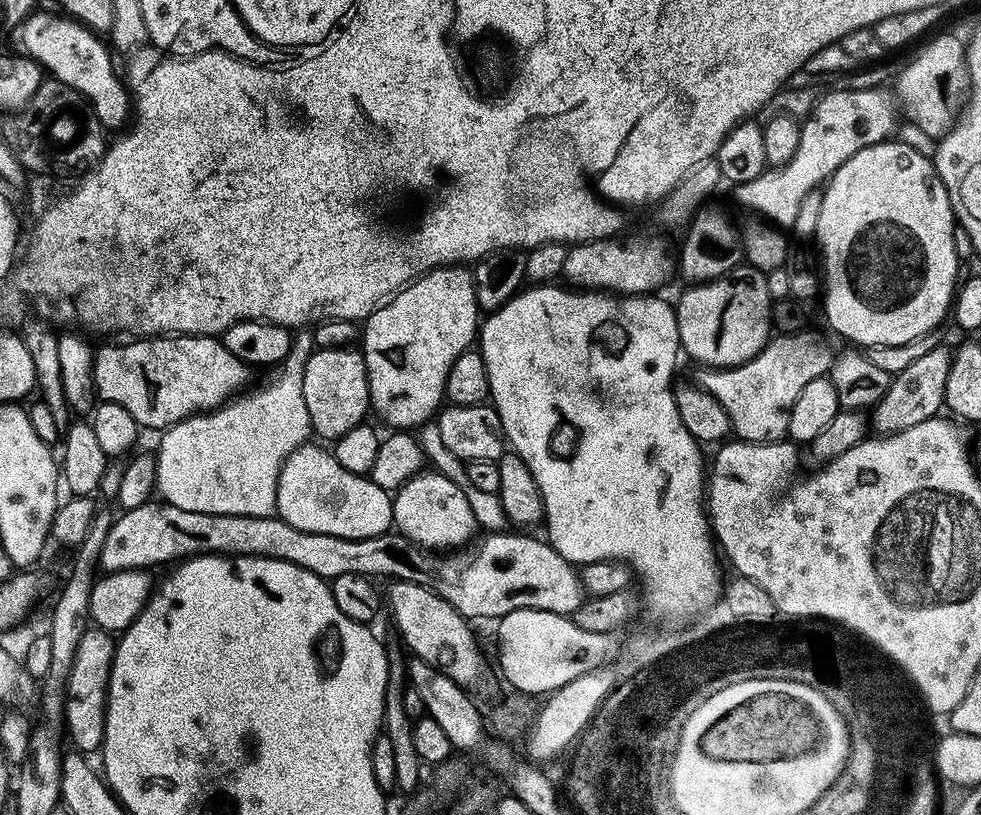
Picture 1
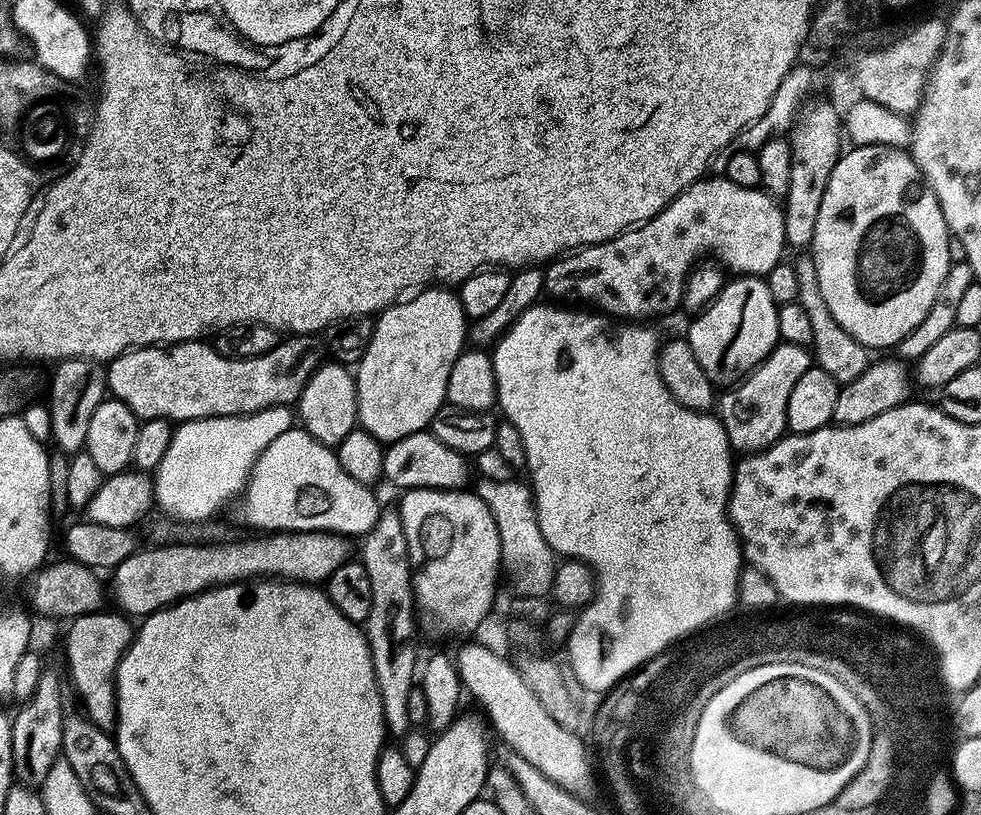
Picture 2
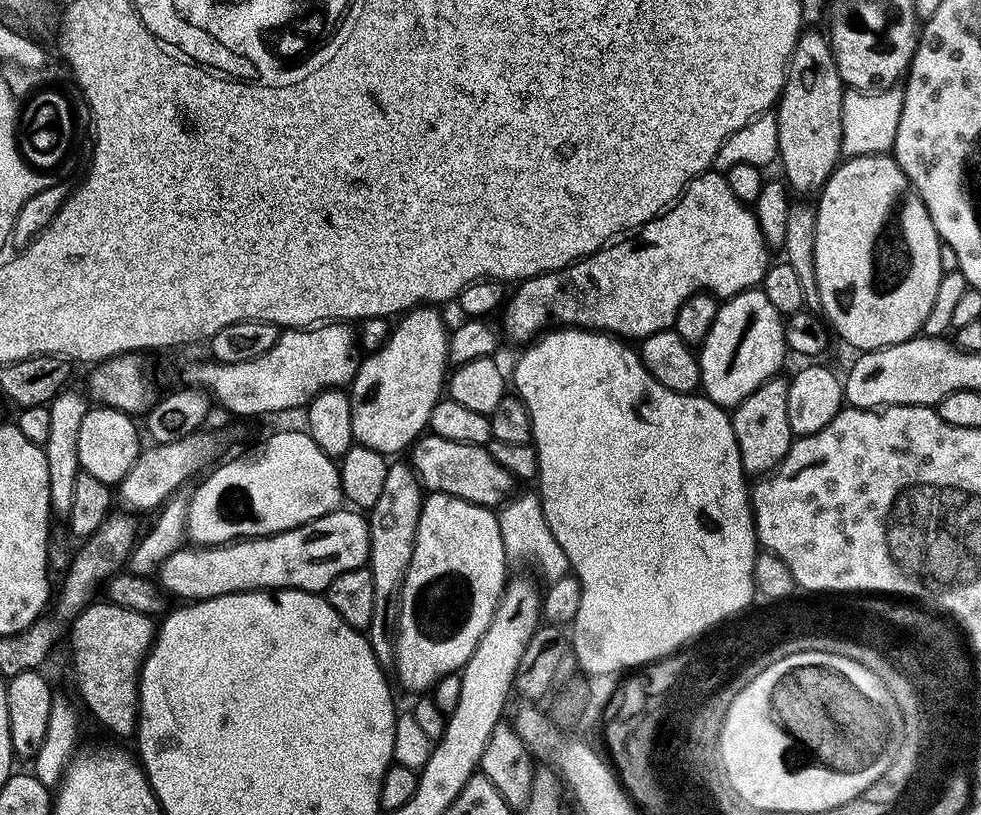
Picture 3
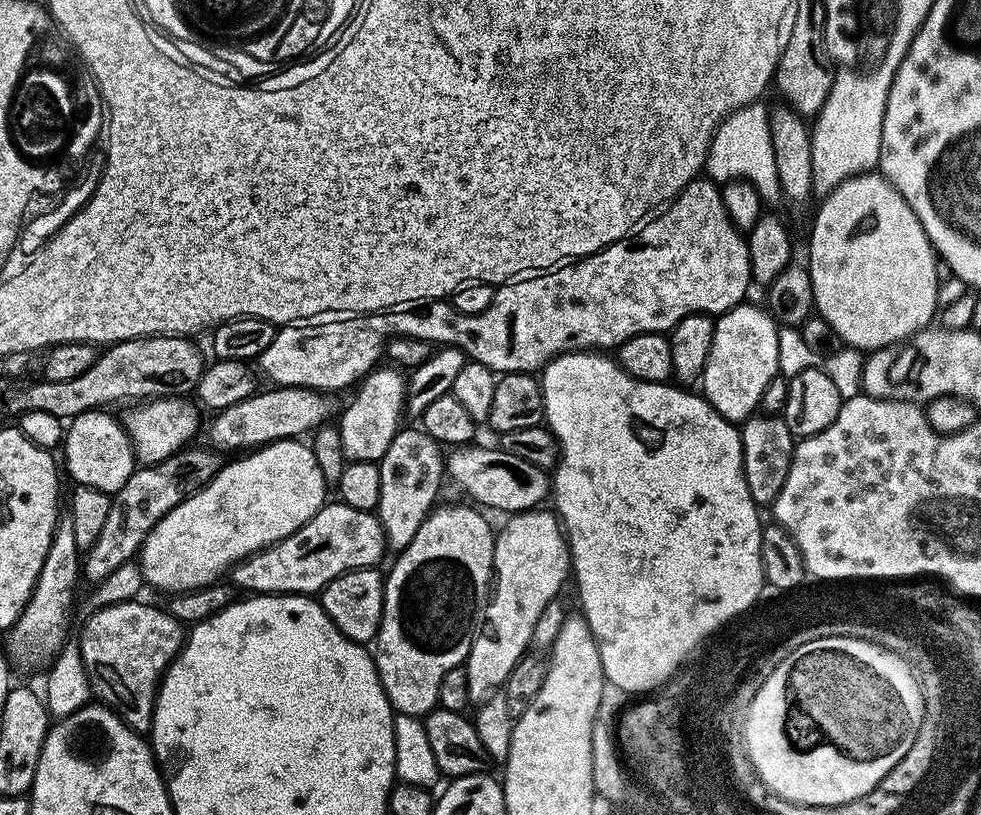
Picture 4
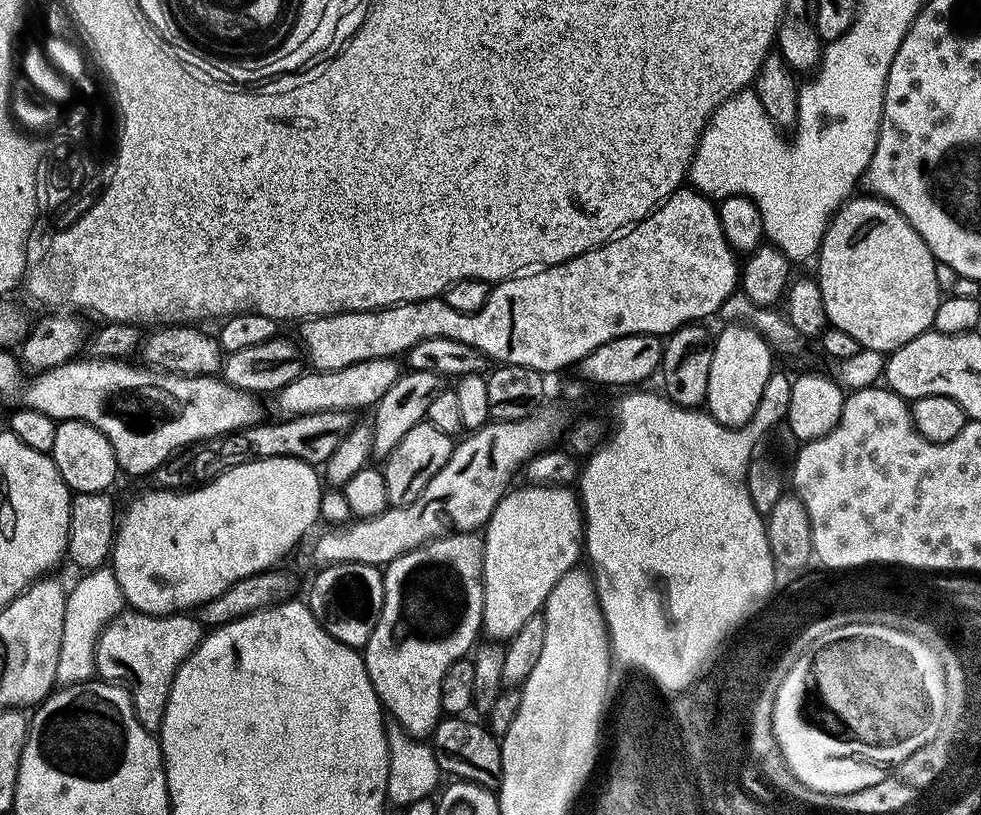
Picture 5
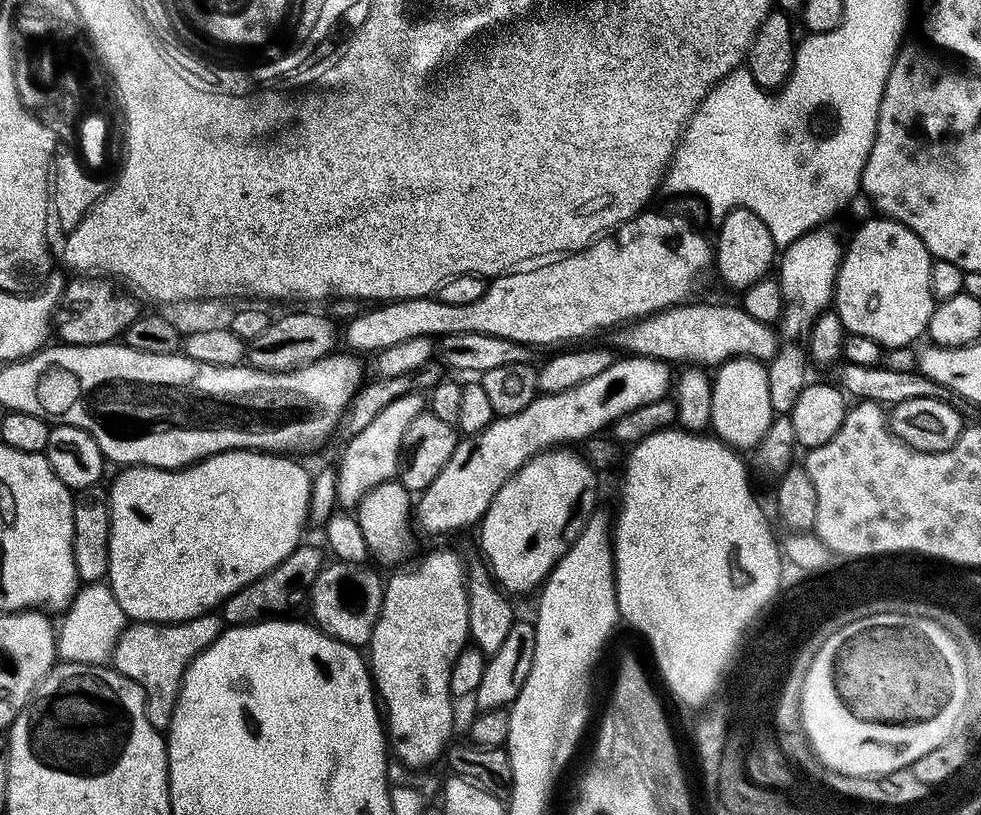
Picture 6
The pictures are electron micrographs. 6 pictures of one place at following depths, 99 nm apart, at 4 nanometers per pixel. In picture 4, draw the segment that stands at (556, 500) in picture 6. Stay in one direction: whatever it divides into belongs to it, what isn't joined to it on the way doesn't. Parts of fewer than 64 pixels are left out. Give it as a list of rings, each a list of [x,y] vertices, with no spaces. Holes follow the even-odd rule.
[[[542,511],[509,515],[504,529],[495,533],[492,559],[494,587],[463,665],[468,675],[469,701],[480,702],[495,697],[503,689],[516,663],[529,651],[528,642],[540,626],[543,610],[551,600],[561,595],[560,587],[567,580],[569,583],[572,555],[568,553],[568,541],[555,511]]]

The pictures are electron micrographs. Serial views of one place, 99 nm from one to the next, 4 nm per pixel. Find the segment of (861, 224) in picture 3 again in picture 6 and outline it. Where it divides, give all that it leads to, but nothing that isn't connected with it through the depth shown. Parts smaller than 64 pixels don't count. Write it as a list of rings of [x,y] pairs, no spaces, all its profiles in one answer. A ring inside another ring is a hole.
[[[876,218],[880,220],[868,220],[856,233],[852,236],[852,241],[847,241],[844,256],[840,259],[840,268],[837,271],[836,289],[834,297],[834,311],[838,314],[838,318],[842,318],[842,326],[845,333],[861,336],[862,338],[870,338],[874,342],[880,344],[881,349],[887,350],[889,348],[906,347],[908,345],[915,345],[915,340],[919,336],[923,337],[928,331],[928,323],[930,322],[930,314],[934,307],[934,299],[932,300],[932,264],[934,265],[934,258],[926,250],[926,246],[918,238],[918,234],[910,231],[905,224],[900,224],[896,220],[887,218]]]

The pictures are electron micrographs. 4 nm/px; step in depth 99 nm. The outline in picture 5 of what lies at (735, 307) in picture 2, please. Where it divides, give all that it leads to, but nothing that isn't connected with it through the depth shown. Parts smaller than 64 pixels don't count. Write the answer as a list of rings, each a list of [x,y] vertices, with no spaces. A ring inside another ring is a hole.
[[[732,324],[724,328],[715,337],[710,362],[710,386],[706,411],[709,416],[724,424],[727,428],[743,428],[756,415],[758,402],[767,379],[774,371],[774,355],[767,341],[754,327],[744,324]]]

